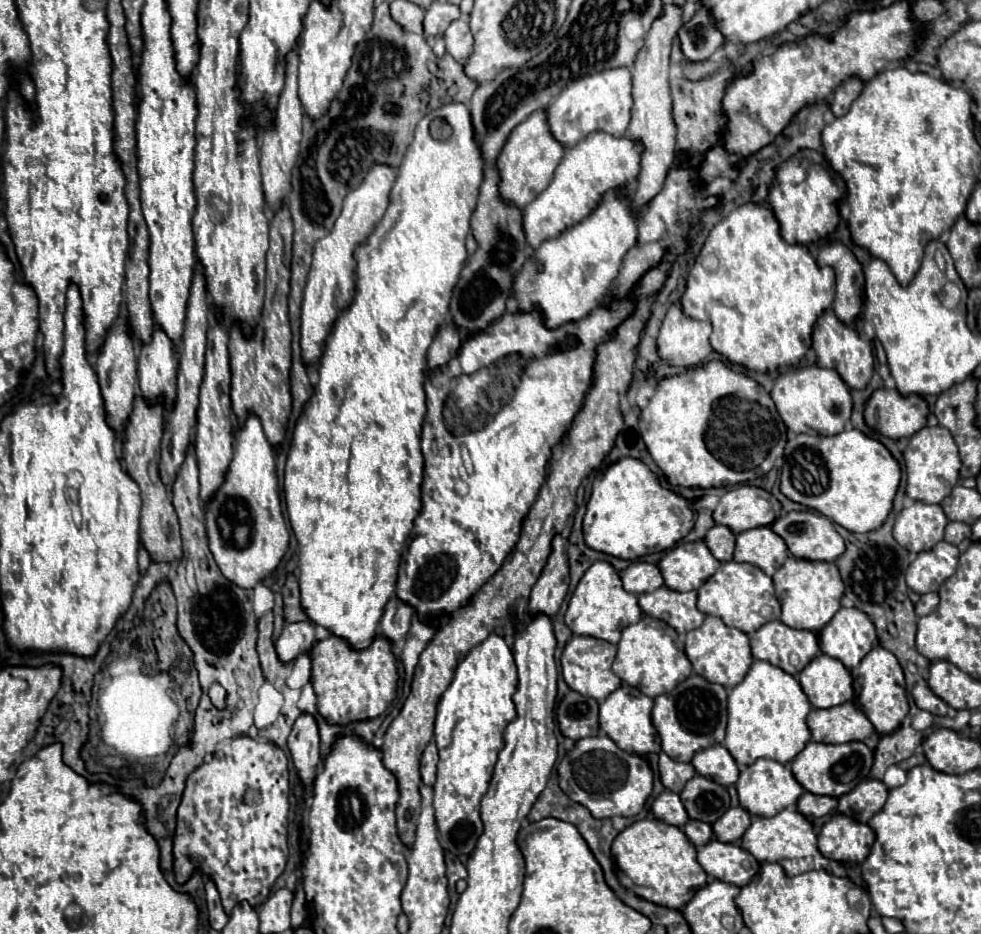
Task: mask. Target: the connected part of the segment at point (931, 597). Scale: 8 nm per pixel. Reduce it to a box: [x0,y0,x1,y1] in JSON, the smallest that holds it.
[916,593,938,617]

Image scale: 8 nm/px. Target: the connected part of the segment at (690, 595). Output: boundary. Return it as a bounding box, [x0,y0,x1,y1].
[638,587,706,635]

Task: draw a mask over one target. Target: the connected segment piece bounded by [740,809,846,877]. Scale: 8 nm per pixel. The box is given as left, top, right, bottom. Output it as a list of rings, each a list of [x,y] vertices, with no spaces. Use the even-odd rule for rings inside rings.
[[[784,809],[774,817],[756,817],[752,821],[752,825],[746,829],[746,833],[742,835],[740,845],[750,851],[760,863],[770,861],[770,863],[778,863],[786,869],[786,873],[790,875],[798,875],[798,873],[806,873],[812,869],[824,869],[828,873],[834,873],[838,877],[844,877],[846,871],[838,861],[826,859],[820,851],[818,851],[818,843],[816,843],[816,833],[812,829],[812,823],[798,813],[796,809]]]

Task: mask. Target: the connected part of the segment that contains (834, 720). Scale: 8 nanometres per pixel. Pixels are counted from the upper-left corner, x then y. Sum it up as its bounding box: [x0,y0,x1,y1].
[808,701,876,743]

